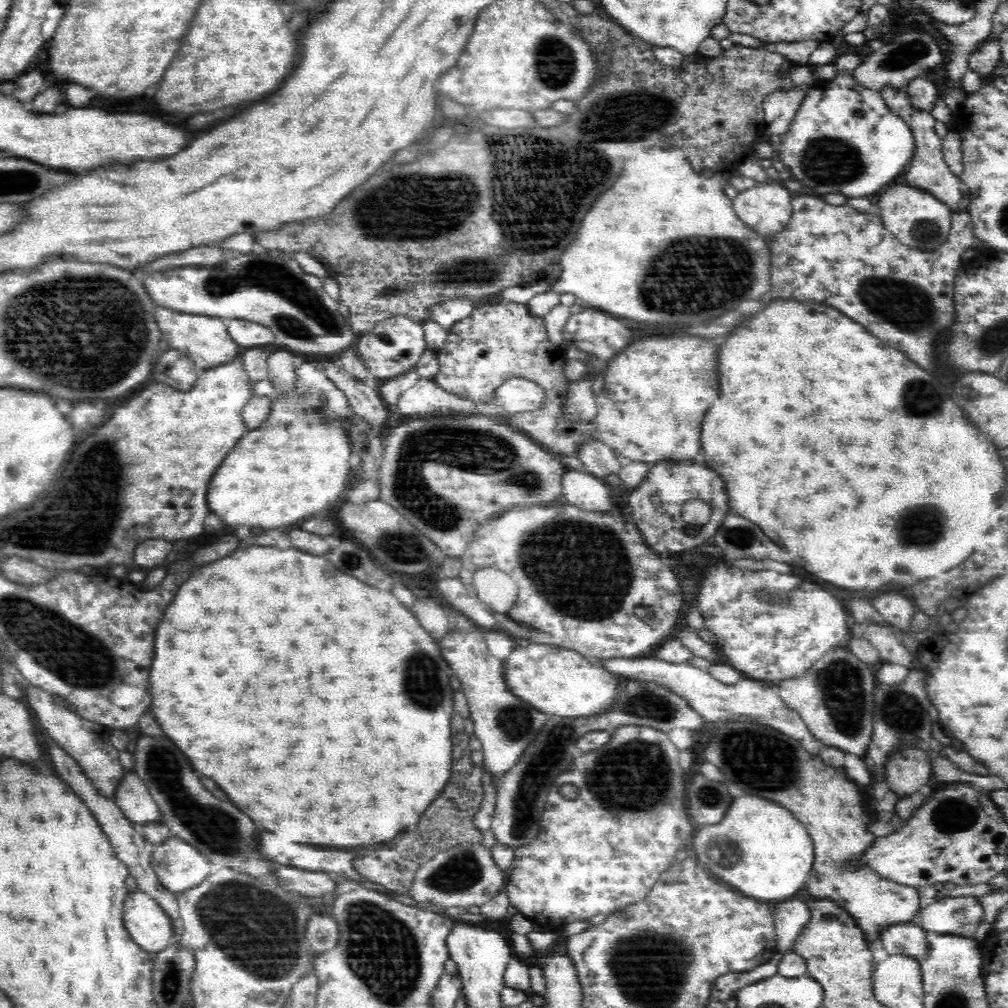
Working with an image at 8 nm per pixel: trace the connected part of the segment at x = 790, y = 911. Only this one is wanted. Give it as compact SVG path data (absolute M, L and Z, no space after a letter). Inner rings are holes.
M792 898L788 902L778 904L774 916L777 950L781 954L786 954L794 945L803 926L809 922L811 913L806 902L802 902L800 898Z

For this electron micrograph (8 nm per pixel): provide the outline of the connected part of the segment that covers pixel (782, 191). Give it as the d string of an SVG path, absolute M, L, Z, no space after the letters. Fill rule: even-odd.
M768 182L758 183L758 186L754 186L754 188L739 191L736 197L732 199L732 208L742 218L742 221L755 228L760 234L770 236L773 233L779 233L788 223L792 214L791 200L794 195L792 191L782 184L778 184L778 182L772 182L772 184L768 184Z

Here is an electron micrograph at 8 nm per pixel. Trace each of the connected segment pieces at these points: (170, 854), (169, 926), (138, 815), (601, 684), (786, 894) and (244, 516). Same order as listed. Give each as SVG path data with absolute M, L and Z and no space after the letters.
M171 836L152 849L152 869L173 893L200 884L210 874L211 864L202 853L178 837Z
M140 888L126 895L123 910L124 925L130 937L151 955L166 948L176 936L172 915Z
M126 770L120 778L114 801L133 824L140 826L150 820L161 820L158 805L151 797L148 787L133 770Z
M522 642L512 646L508 658L502 660L502 677L510 694L540 712L564 717L596 714L614 701L620 676L590 660L571 648Z
M758 796L736 798L718 824L704 826L693 838L696 848L694 851L698 852L698 859L702 860L702 864L706 864L707 869L712 870L710 873L713 876L747 897L758 900L790 898L794 892L798 892L798 888L803 887L815 864L814 843L806 828L782 805L768 802Z
M303 362L294 368L291 390L275 392L270 400L268 416L255 430L247 431L216 470L208 490L208 506L213 514L224 518L225 530L248 524L262 528L276 528L310 516L328 504L335 503L344 492L346 482L353 475L350 467L353 446L349 428L357 419L344 391L327 375L317 362Z

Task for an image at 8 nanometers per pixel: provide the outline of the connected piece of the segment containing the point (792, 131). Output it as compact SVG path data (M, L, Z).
M838 74L826 84L810 88L801 102L788 130L782 134L780 160L789 167L794 180L812 188L816 194L844 194L844 196L868 196L878 190L890 188L905 176L914 158L916 141L911 126L892 112L878 90L870 89L853 76Z

